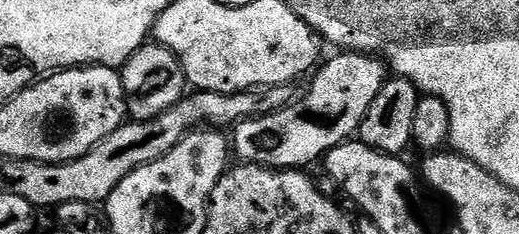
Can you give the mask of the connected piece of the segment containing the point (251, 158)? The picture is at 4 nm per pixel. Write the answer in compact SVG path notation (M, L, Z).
M336 52L336 55L325 61L311 75L312 87L304 94L304 99L293 101L291 106L264 118L249 118L247 122L235 127L234 154L241 163L267 166L269 170L300 170L308 168L311 162L319 163L324 155L336 146L349 141L359 131L362 120L366 120L366 112L370 112L370 104L374 104L374 96L384 87L390 71L383 61L366 54L355 52Z

